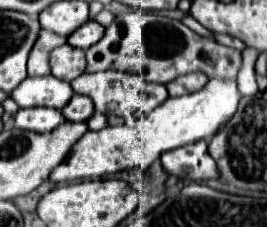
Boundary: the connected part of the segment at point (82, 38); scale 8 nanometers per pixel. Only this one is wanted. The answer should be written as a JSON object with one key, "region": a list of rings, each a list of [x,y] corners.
{"region":[[[90,19],[78,31],[68,35],[68,43],[74,47],[80,47],[80,49],[88,49],[90,45],[94,45],[96,41],[102,39],[102,33],[104,33],[104,27]]]}

